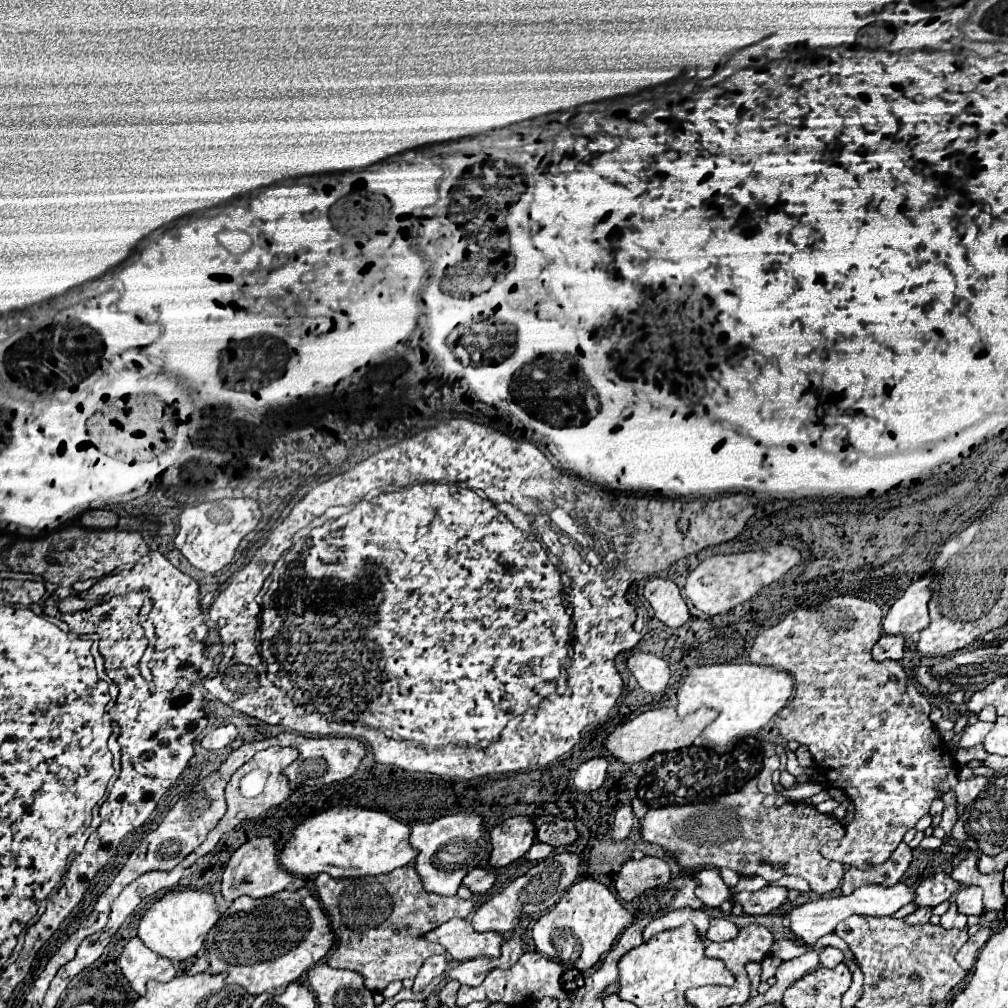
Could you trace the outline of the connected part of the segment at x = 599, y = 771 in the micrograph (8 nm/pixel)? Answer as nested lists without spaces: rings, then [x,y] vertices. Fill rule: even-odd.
[[[603,757],[589,759],[575,771],[575,777],[573,777],[575,787],[581,793],[591,793],[603,785],[605,773],[607,773],[607,759]]]

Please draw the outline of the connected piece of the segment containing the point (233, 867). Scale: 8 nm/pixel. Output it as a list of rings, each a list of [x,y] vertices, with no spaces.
[[[257,837],[247,841],[245,845],[241,845],[229,859],[225,871],[223,871],[223,879],[221,879],[221,893],[225,901],[235,901],[241,895],[249,895],[253,899],[261,899],[261,897],[269,897],[273,893],[279,893],[283,889],[287,891],[297,891],[299,887],[303,887],[305,881],[301,877],[295,877],[291,873],[281,871],[281,865],[277,861],[277,847],[273,843],[271,837]]]

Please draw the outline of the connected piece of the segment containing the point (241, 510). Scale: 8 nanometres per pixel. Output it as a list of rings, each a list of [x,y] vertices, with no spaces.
[[[219,499],[185,507],[179,515],[179,533],[175,537],[175,547],[193,567],[205,573],[217,573],[233,559],[241,539],[255,529],[259,519],[261,509],[255,499]]]

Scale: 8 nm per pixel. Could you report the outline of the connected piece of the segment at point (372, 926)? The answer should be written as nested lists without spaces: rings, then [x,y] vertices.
[[[413,865],[371,879],[331,879],[327,873],[319,873],[313,883],[337,937],[337,947],[327,963],[361,973],[373,993],[385,991],[393,981],[415,979],[423,961],[445,953],[441,945],[425,941],[425,933],[453,917],[465,919],[473,909],[471,901],[427,893]]]

